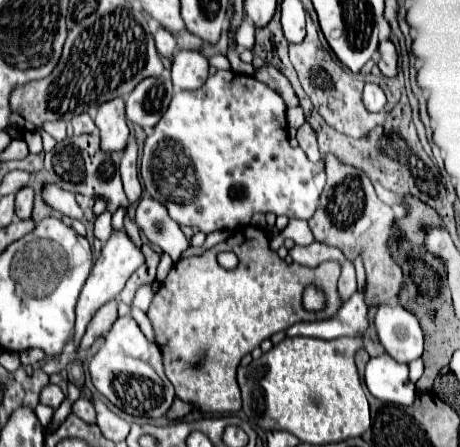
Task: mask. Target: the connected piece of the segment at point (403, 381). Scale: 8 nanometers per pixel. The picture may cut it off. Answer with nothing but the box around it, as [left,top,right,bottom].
[365,355,415,405]

